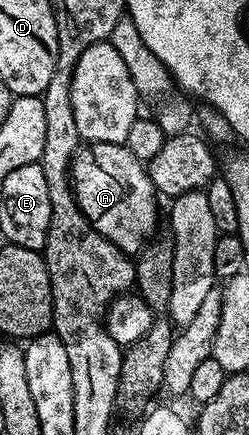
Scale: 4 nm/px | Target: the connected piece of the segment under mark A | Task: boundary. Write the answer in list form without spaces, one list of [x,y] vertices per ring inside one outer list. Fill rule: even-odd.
[[[85,143],[72,157],[70,179],[80,213],[90,221],[94,230],[98,230],[98,234],[102,234],[102,238],[118,246],[118,250],[122,250],[125,256],[132,258],[143,252],[149,241],[157,235],[155,234],[157,190],[148,177],[147,167],[125,145]]]

